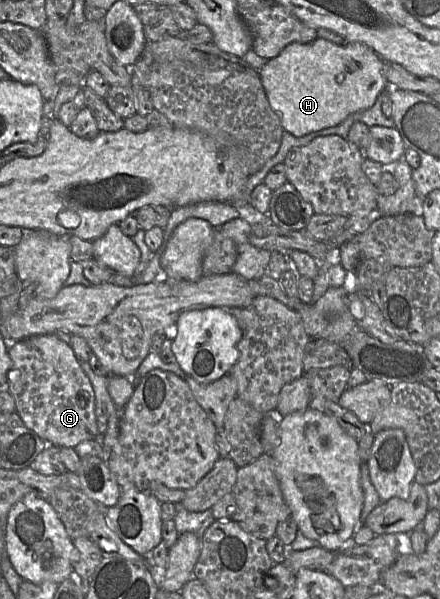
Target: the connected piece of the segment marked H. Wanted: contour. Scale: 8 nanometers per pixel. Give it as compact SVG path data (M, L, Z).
M319 37L310 43L287 45L278 56L269 59L258 70L258 75L283 129L296 137L335 126L349 115L370 108L389 86L384 75L384 60L371 48L350 41L338 45Z

